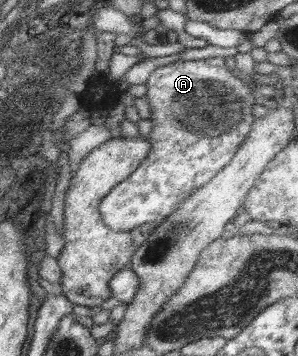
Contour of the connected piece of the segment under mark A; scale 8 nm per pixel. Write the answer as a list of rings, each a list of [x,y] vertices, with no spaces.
[[[224,57],[205,58],[204,60],[175,60],[170,64],[152,69],[146,79],[146,94],[151,122],[147,136],[149,149],[140,162],[140,166],[119,184],[116,184],[107,196],[102,198],[98,213],[100,219],[114,232],[130,231],[142,224],[154,222],[160,224],[182,201],[194,195],[196,189],[204,187],[220,168],[224,168],[238,147],[250,132],[253,121],[252,105],[254,93],[252,86],[233,76],[224,65]]]

